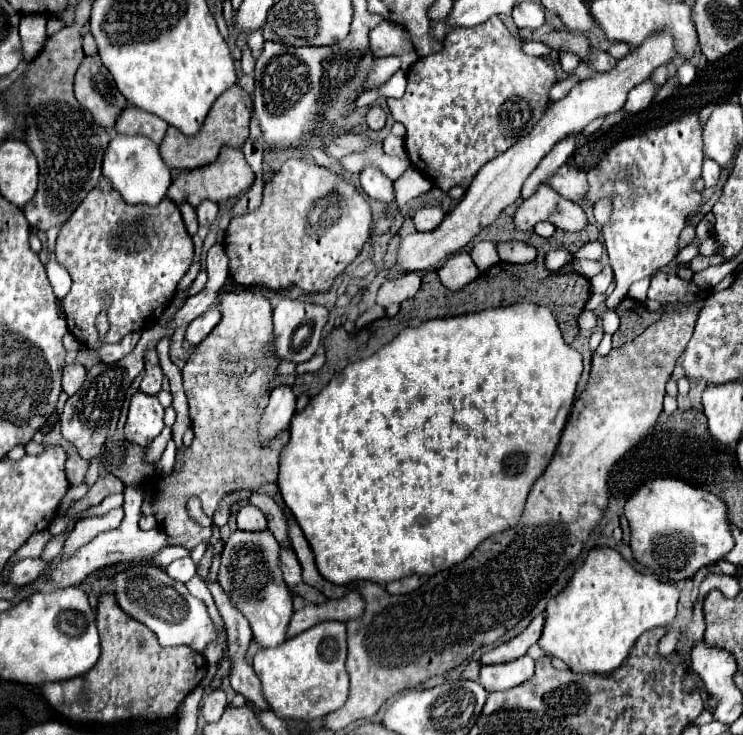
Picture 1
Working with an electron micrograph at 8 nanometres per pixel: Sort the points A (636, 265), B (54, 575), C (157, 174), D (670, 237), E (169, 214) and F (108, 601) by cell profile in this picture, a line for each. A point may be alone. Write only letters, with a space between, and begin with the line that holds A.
A D
B
C
E
F

